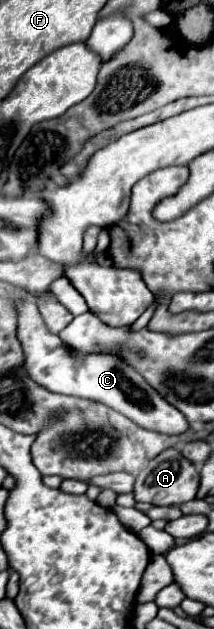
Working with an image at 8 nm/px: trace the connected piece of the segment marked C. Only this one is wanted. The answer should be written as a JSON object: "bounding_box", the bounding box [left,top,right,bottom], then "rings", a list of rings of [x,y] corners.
{"bounding_box":[18,301,188,435],"rings":[[[34,301],[20,303],[18,317],[18,339],[26,349],[26,371],[30,373],[30,377],[34,377],[34,381],[46,385],[46,389],[62,395],[100,401],[150,431],[176,435],[188,429],[186,417],[182,417],[182,413],[178,413],[178,409],[174,409],[170,403],[162,401],[162,397],[158,397],[158,393],[154,393],[154,389],[146,385],[146,381],[142,381],[138,373],[134,373],[134,369],[122,363],[122,359],[108,355],[84,357],[82,353],[74,353],[72,349],[68,349],[58,335],[48,331]]]}

